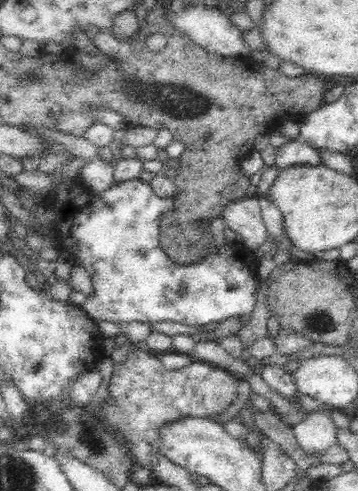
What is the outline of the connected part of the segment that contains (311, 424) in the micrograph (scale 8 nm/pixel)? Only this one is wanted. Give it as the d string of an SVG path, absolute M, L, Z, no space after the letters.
M323 407L318 412L307 412L303 420L292 427L300 449L313 456L329 450L337 442L338 427L329 415L330 409Z

